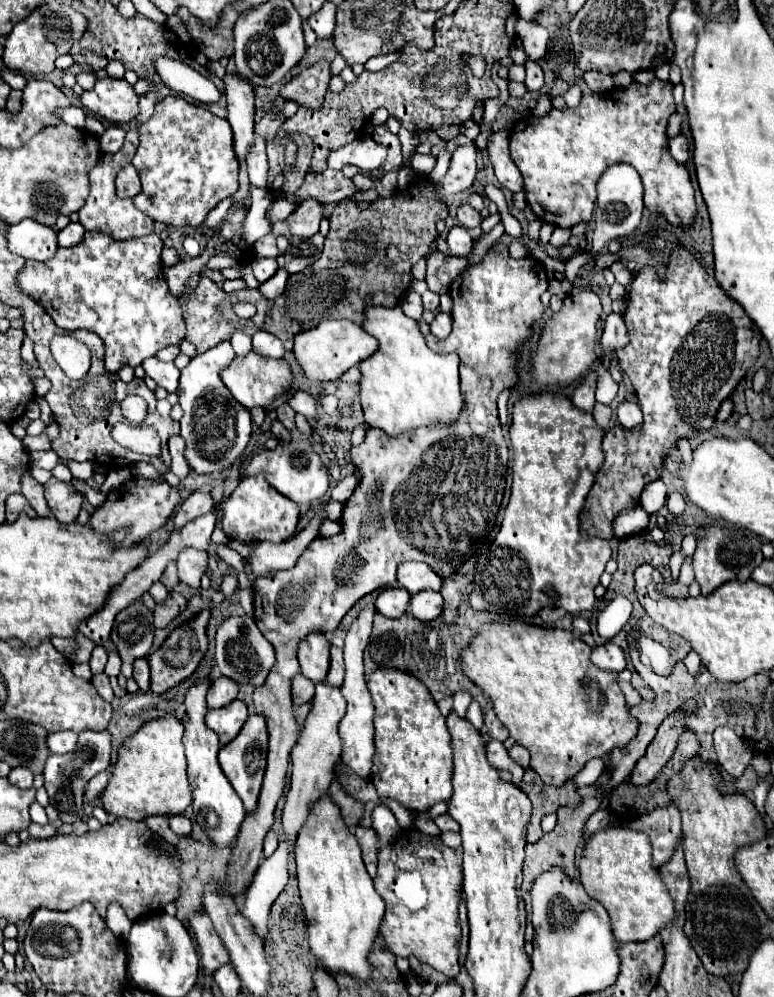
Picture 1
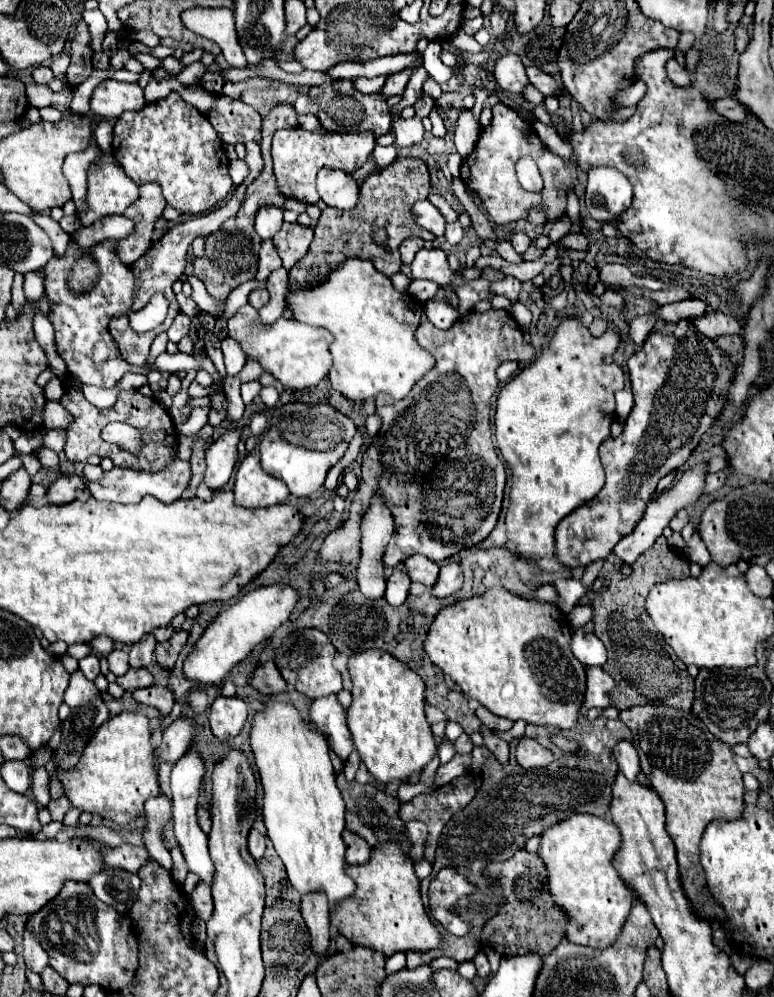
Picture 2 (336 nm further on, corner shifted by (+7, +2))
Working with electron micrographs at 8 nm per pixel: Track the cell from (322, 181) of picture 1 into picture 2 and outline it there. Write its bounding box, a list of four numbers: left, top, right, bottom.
[272,128,376,204]

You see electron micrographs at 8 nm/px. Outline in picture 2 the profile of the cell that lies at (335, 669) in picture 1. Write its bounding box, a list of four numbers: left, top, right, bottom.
[310,694,354,762]

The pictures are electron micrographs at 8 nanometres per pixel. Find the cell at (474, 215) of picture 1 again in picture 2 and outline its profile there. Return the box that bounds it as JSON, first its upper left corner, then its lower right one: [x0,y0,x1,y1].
[412,200,446,236]

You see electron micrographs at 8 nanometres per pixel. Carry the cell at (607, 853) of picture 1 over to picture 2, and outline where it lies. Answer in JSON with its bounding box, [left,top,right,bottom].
[538,814,634,948]

